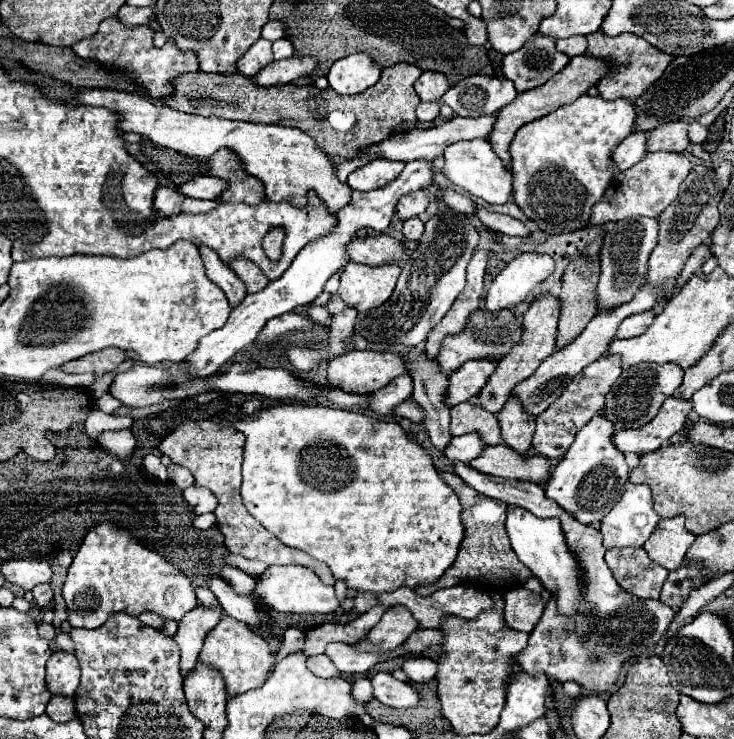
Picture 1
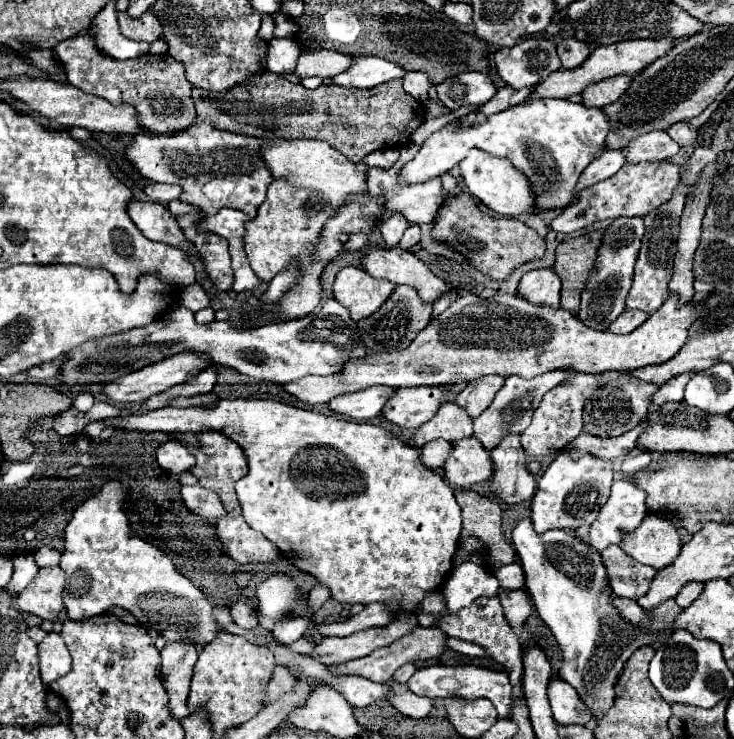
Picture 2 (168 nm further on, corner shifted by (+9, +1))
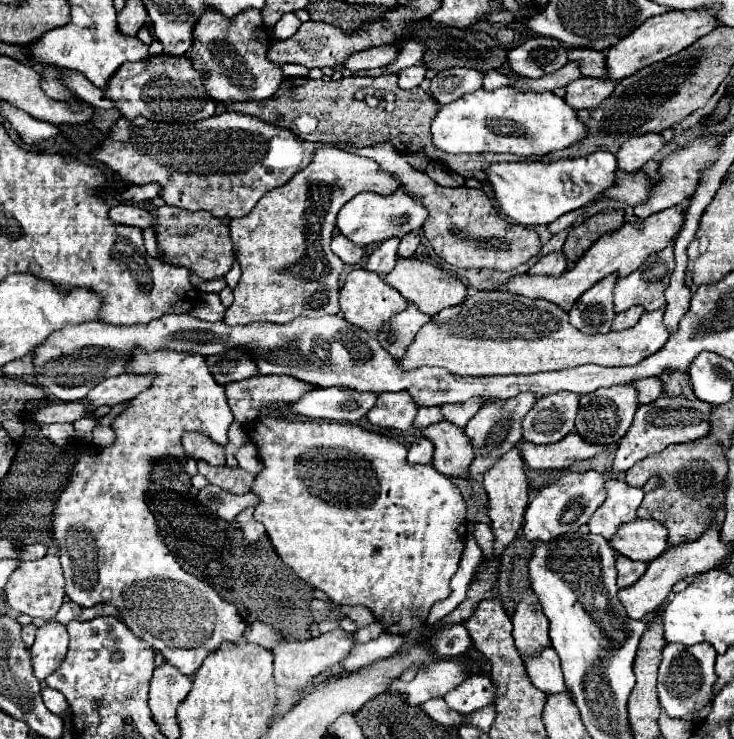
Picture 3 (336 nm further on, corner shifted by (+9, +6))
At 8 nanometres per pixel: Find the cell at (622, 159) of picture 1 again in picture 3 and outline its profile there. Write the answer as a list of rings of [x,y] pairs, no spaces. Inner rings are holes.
[[[594,152],[584,158],[566,158],[558,162],[496,162],[486,170],[486,184],[494,194],[494,202],[502,214],[516,224],[534,226],[550,224],[558,216],[588,206],[614,180],[616,156],[610,152]]]

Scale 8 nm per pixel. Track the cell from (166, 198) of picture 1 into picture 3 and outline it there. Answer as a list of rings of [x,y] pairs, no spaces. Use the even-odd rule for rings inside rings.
[[[116,204],[114,208],[110,208],[110,218],[116,224],[128,224],[138,228],[154,226],[154,216],[136,204]]]

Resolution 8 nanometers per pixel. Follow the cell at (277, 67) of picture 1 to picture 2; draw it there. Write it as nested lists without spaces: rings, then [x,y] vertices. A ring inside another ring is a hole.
[[[320,49],[314,53],[304,53],[298,59],[298,67],[294,71],[294,75],[298,77],[310,77],[310,75],[320,75],[320,77],[334,77],[338,73],[344,73],[350,69],[354,57],[352,55],[344,55],[338,51],[328,51],[328,49]]]

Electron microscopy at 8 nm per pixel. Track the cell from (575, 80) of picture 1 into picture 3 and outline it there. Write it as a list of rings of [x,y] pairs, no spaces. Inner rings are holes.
[[[670,10],[662,16],[654,16],[646,20],[642,26],[638,26],[632,34],[628,34],[628,38],[622,38],[616,46],[606,50],[608,78],[622,80],[654,62],[668,58],[670,54],[678,54],[680,50],[688,48],[716,26],[718,20],[714,18],[712,10]]]

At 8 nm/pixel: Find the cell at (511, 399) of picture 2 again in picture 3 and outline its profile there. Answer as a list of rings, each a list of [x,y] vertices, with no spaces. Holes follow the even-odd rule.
[[[520,394],[516,398],[508,398],[506,402],[484,402],[478,414],[464,428],[464,432],[472,438],[476,452],[470,464],[470,474],[468,474],[470,478],[478,478],[482,472],[494,466],[502,454],[506,454],[512,446],[516,446],[522,440],[522,420],[530,412],[534,402],[536,402],[536,394]]]

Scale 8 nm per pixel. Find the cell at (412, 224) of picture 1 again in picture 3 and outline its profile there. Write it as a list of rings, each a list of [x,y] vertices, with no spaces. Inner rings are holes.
[[[406,234],[402,240],[400,240],[400,246],[398,246],[398,256],[414,256],[414,252],[416,252],[416,248],[418,248],[418,244],[420,244],[420,238],[418,238],[418,234]]]

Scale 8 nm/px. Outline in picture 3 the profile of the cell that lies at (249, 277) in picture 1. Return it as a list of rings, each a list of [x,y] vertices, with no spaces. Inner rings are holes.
[[[162,206],[156,214],[156,238],[158,238],[158,250],[164,254],[164,262],[186,266],[194,274],[198,274],[204,280],[222,278],[228,274],[228,270],[234,264],[234,252],[230,242],[230,230],[220,218],[208,214],[208,212],[190,212],[180,210],[176,206]]]

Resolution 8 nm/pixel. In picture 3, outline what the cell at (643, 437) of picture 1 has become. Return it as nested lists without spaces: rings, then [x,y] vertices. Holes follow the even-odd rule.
[[[572,432],[568,438],[556,442],[556,444],[544,444],[536,446],[530,442],[524,442],[522,446],[522,460],[526,466],[548,472],[548,470],[566,470],[574,462],[594,458],[596,454],[610,452],[610,446],[592,446],[590,442],[584,442],[580,434]]]

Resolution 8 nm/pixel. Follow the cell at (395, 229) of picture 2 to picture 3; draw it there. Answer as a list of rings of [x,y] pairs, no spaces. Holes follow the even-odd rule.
[[[388,238],[384,240],[368,258],[368,262],[364,264],[366,270],[376,272],[376,274],[386,274],[394,268],[396,264],[396,250],[398,250],[398,242],[400,238]]]

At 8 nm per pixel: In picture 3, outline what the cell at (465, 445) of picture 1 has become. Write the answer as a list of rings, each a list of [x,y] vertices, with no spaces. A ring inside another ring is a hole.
[[[420,436],[414,440],[414,444],[408,450],[408,462],[410,464],[430,464],[432,454],[434,454],[432,442],[428,442],[428,438]]]

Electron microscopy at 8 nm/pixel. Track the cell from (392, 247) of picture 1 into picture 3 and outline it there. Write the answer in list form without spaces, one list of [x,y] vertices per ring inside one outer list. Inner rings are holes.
[[[398,256],[394,270],[388,272],[388,274],[384,274],[384,278],[408,302],[414,302],[424,314],[430,314],[430,316],[438,314],[442,308],[456,306],[456,304],[464,302],[464,298],[466,298],[466,286],[456,276],[442,272],[438,266],[420,262],[418,258],[402,258],[402,256]]]

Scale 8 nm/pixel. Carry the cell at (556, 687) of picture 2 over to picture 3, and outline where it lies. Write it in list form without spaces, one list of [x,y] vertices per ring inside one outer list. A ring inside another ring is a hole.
[[[552,646],[534,658],[526,658],[524,664],[526,664],[532,684],[544,694],[566,694],[568,692],[562,670],[560,670],[560,658],[552,650]]]

